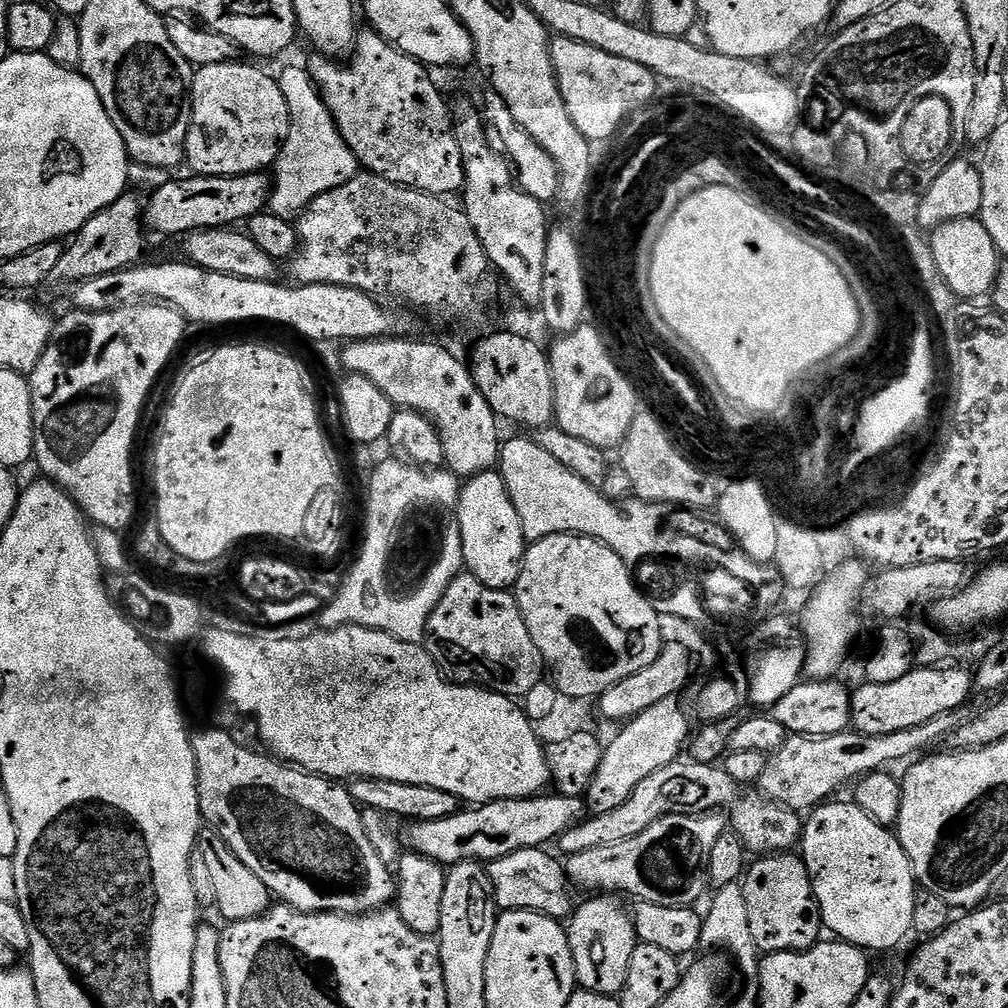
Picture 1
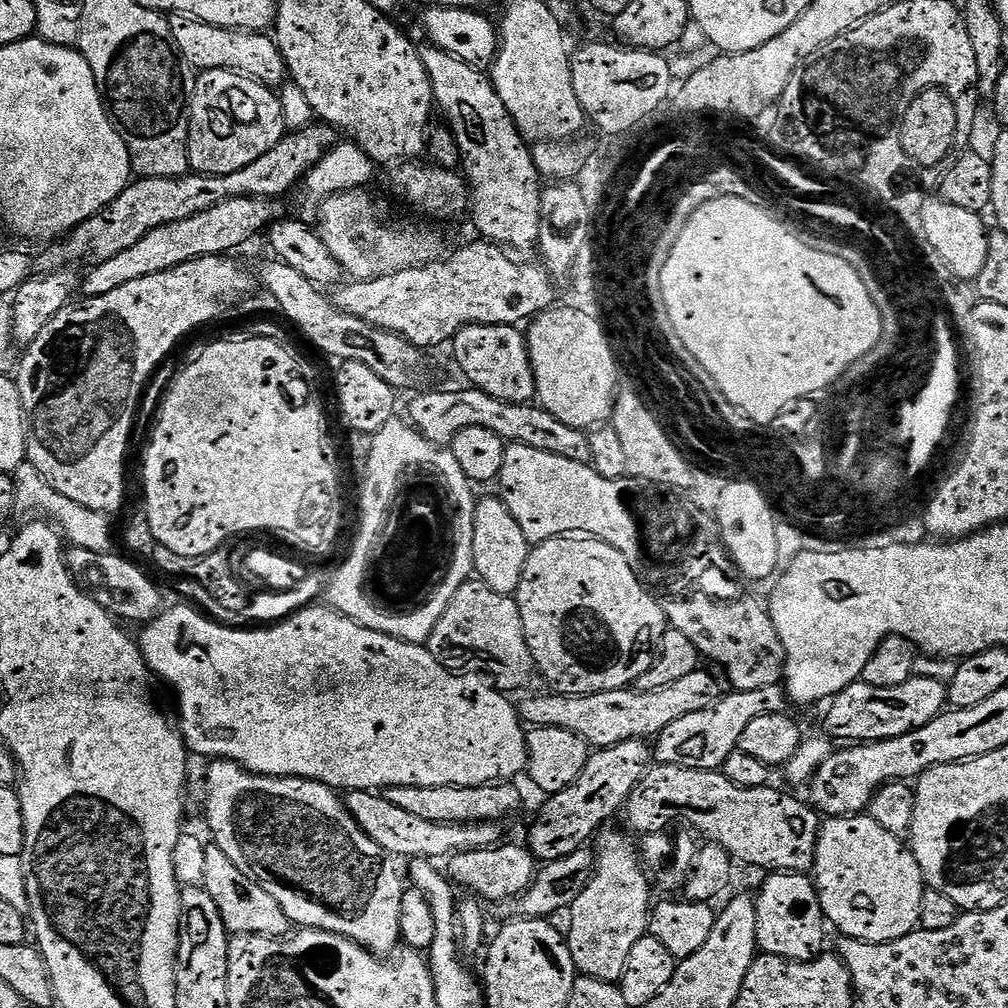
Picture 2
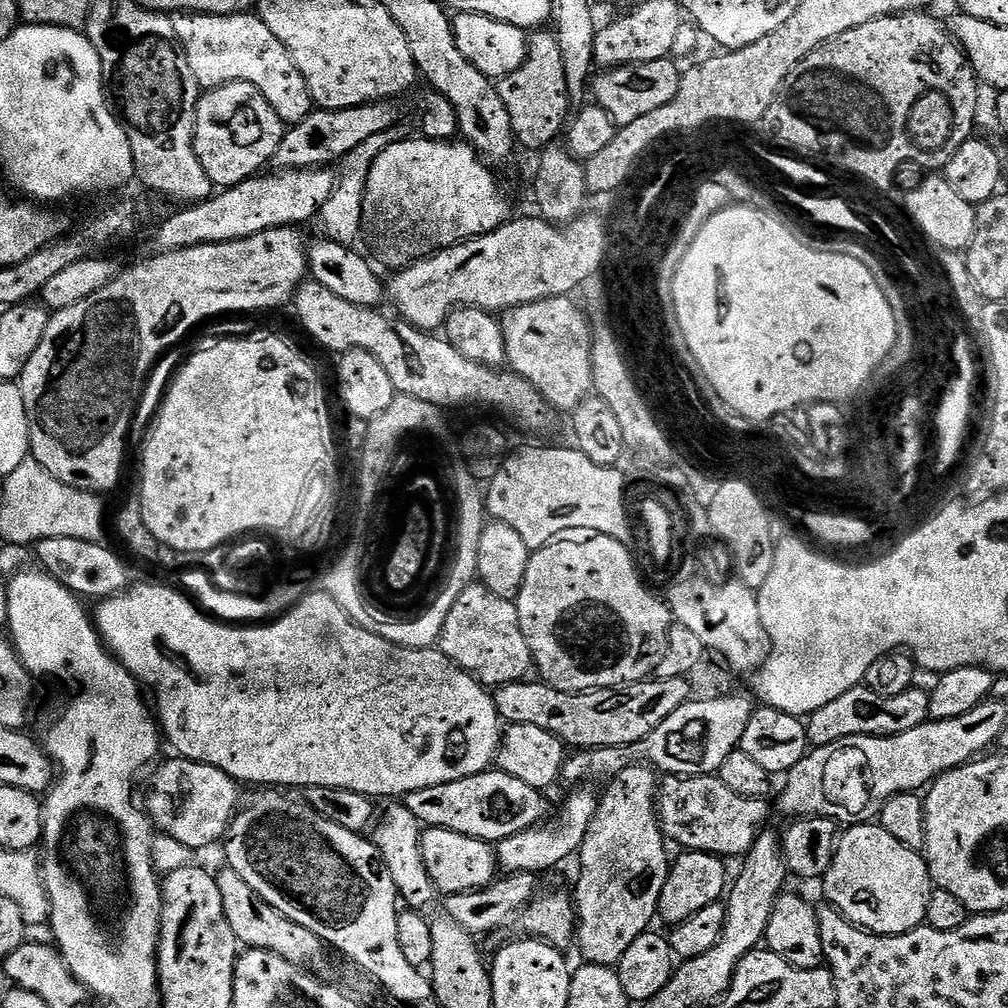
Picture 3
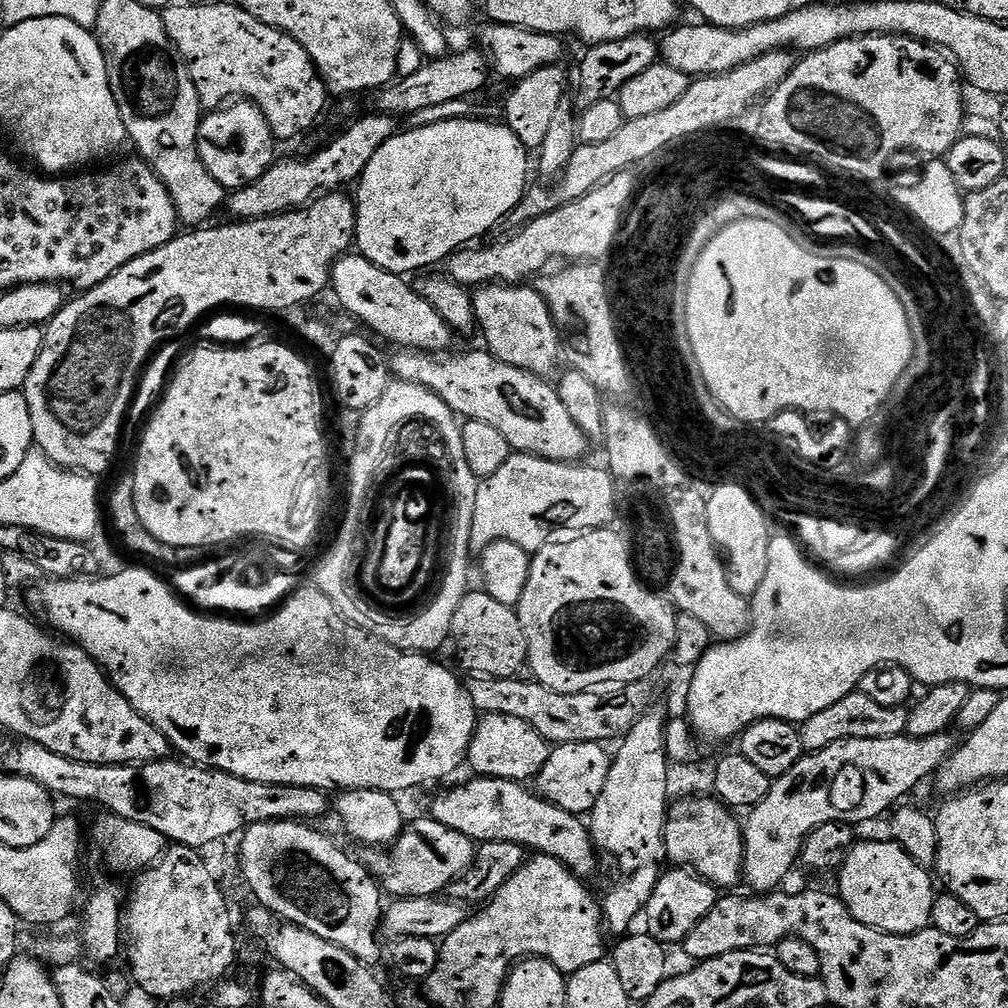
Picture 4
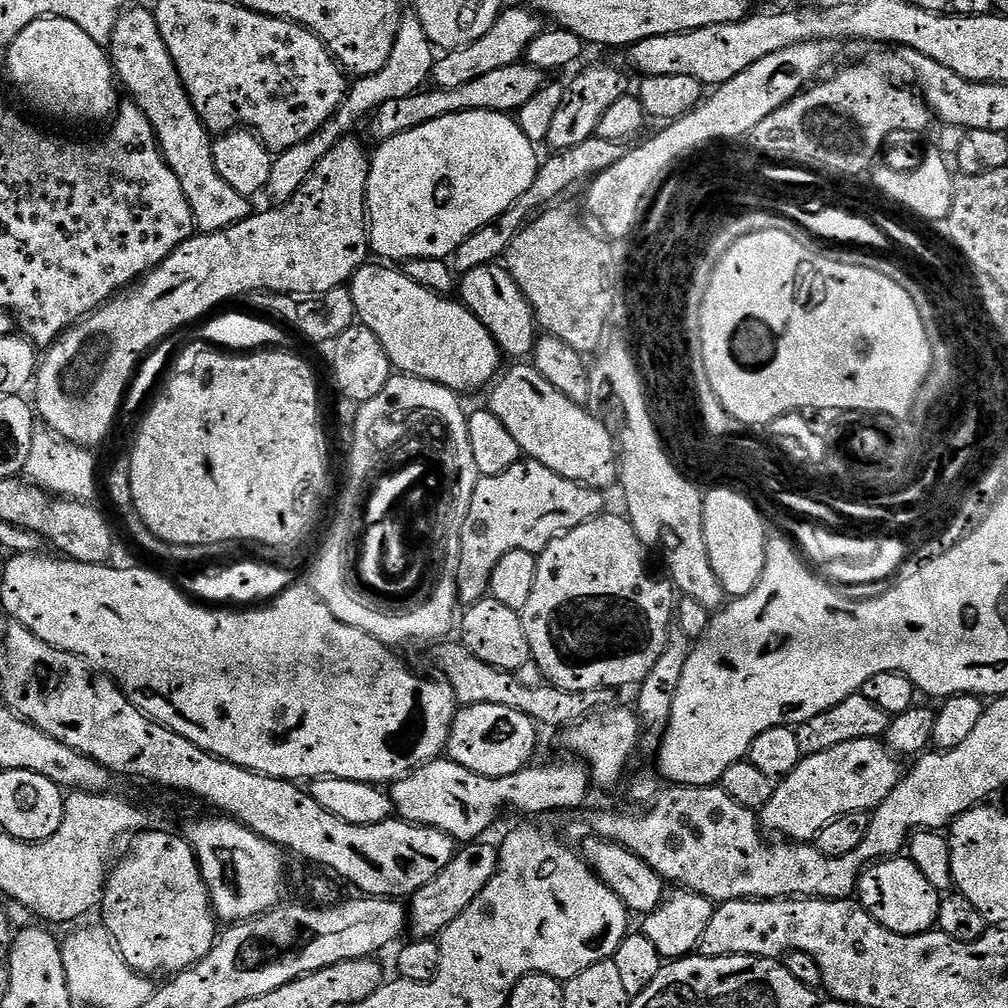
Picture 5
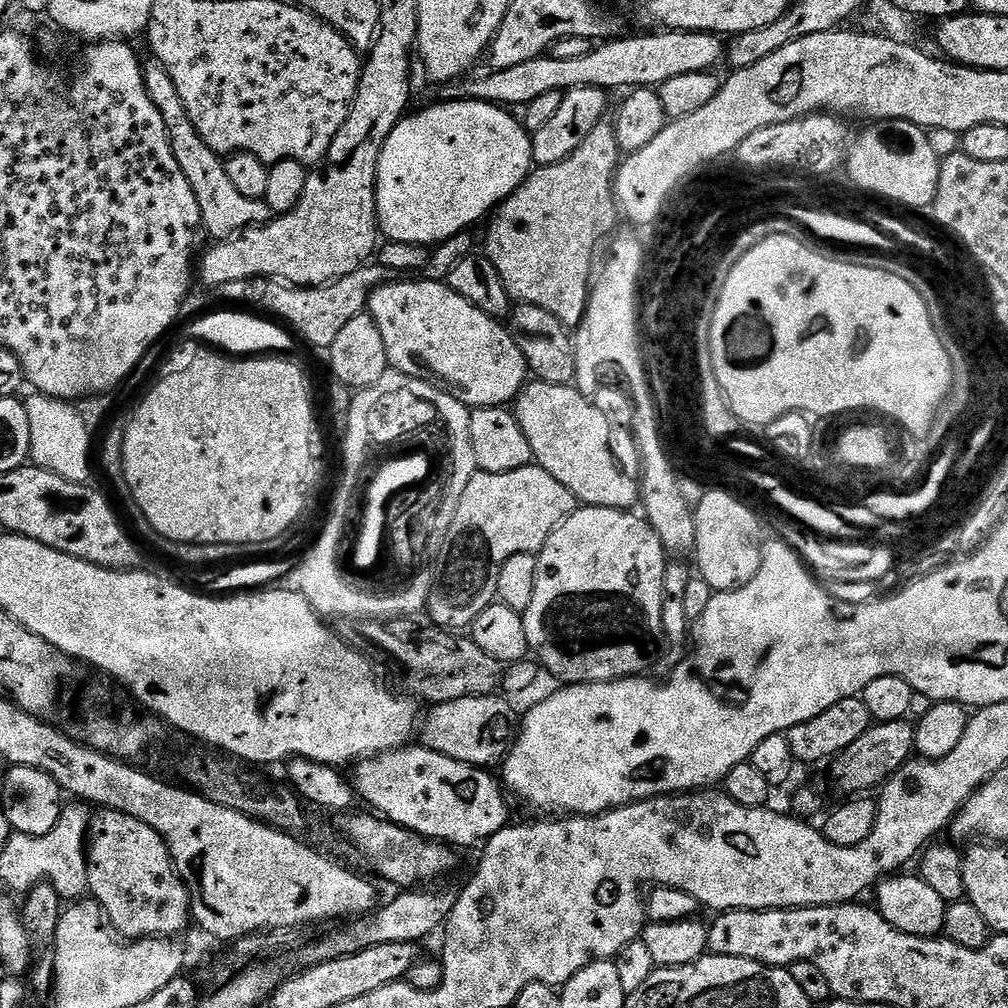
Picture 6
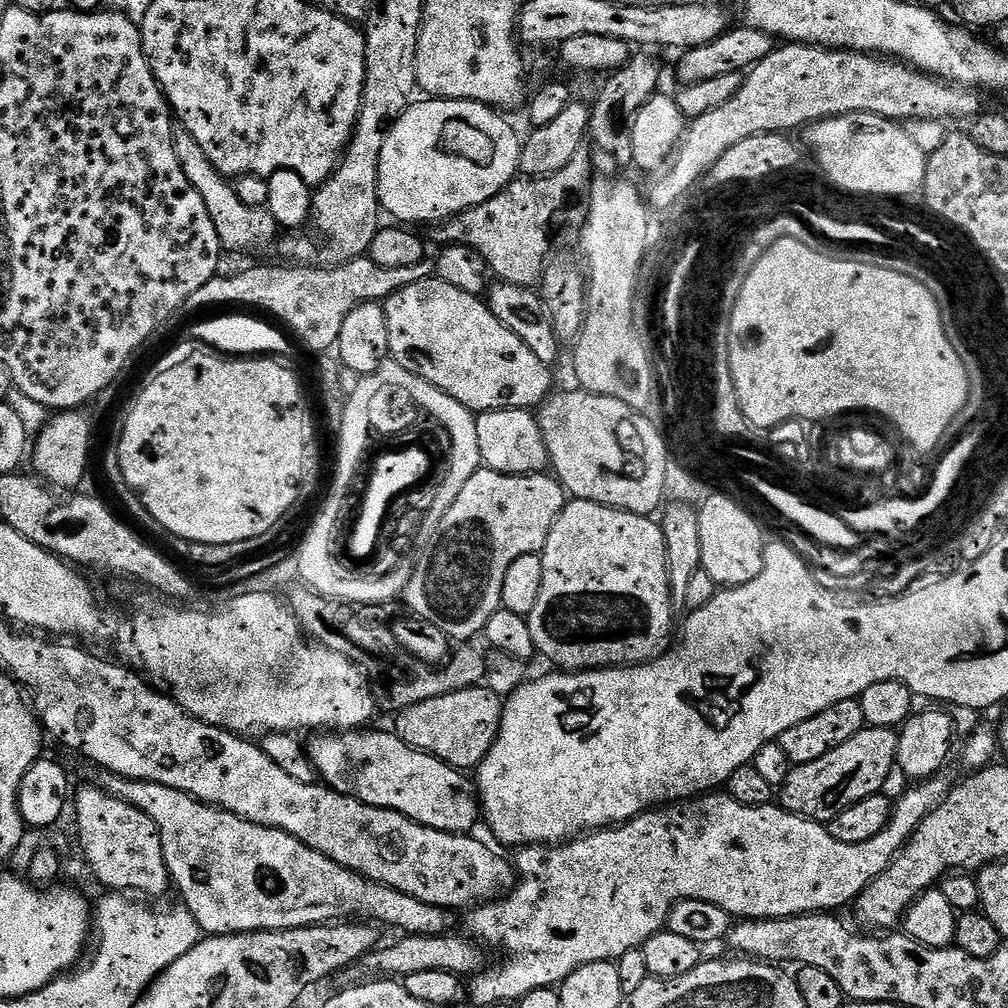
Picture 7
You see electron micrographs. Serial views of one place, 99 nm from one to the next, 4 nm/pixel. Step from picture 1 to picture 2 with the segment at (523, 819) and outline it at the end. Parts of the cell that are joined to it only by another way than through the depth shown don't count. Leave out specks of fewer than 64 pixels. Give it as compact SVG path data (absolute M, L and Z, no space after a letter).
M379 791L350 792L343 797L345 808L358 822L358 826L383 852L393 858L408 856L415 860L439 861L439 856L451 858L457 852L469 852L470 850L482 850L483 848L495 848L501 843L501 825L494 820L487 820L481 824L439 824L438 822L426 822L426 818L417 818L407 810L394 806L387 795Z

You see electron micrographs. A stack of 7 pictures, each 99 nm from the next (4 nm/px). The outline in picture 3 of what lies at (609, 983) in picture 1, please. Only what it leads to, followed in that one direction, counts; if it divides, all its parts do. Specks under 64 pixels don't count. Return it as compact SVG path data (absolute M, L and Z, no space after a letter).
M633 766L622 770L616 777L609 779L606 785L608 785L608 789L605 790L604 796L602 792L602 795L599 797L600 805L594 814L594 822L590 822L590 830L586 830L586 838L582 842L578 853L580 877L576 880L576 892L574 891L574 907L577 918L574 944L575 947L580 947L580 952L584 955L583 959L587 963L611 968L620 963L622 954L626 954L626 949L632 945L634 938L638 938L642 933L649 931L653 927L652 919L655 921L658 916L656 907L660 901L662 886L666 886L666 878L668 877L668 869L670 867L670 855L668 856L667 850L664 849L666 837L664 835L664 829L660 826L660 817L656 815L656 798L658 795L657 773L648 766Z

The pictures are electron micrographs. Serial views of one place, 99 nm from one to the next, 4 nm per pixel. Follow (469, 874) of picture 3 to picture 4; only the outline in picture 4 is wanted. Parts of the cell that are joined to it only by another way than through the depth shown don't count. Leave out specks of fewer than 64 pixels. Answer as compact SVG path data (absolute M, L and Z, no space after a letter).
M431 818L405 823L404 831L391 845L390 850L376 850L366 863L373 876L382 885L385 893L392 898L410 896L439 897L440 892L451 887L455 880L464 875L476 856L478 844L454 830L450 826L442 826L442 822Z

